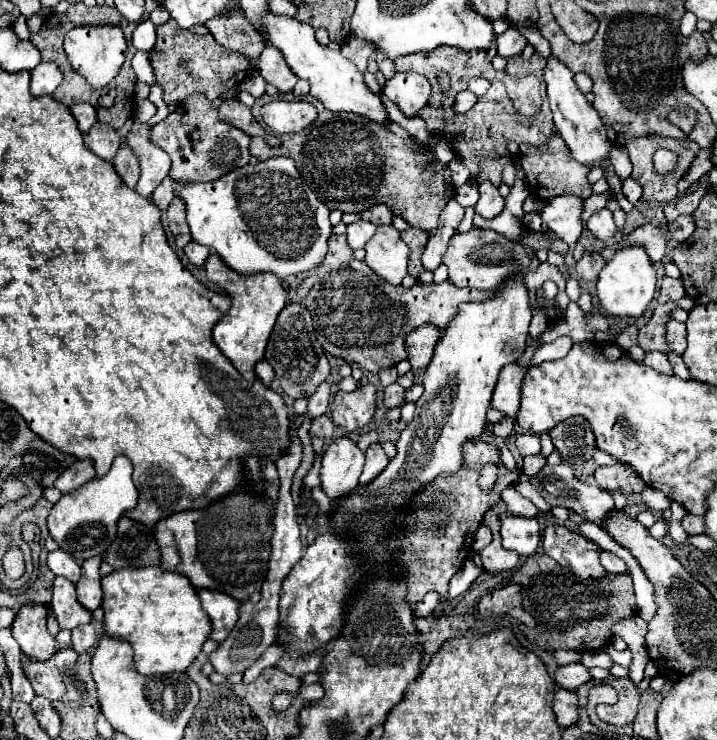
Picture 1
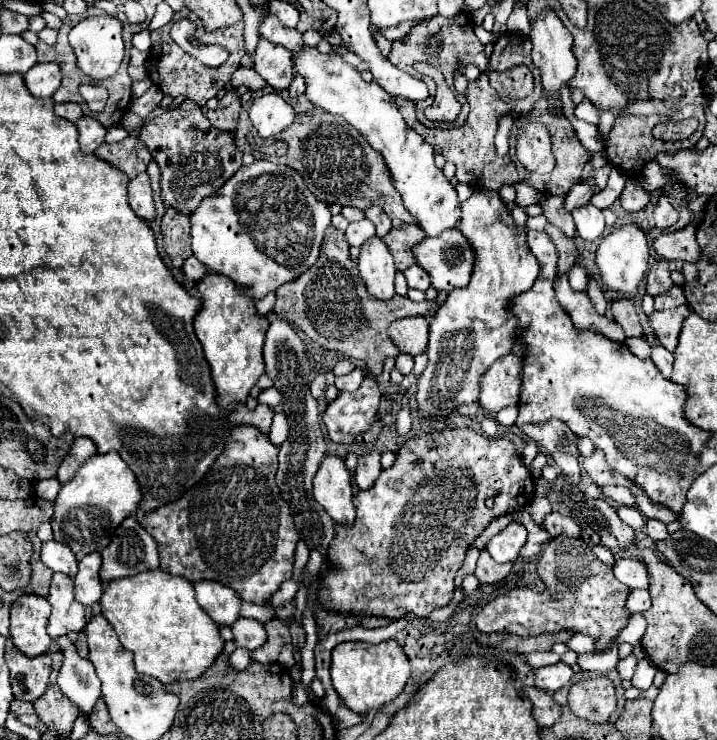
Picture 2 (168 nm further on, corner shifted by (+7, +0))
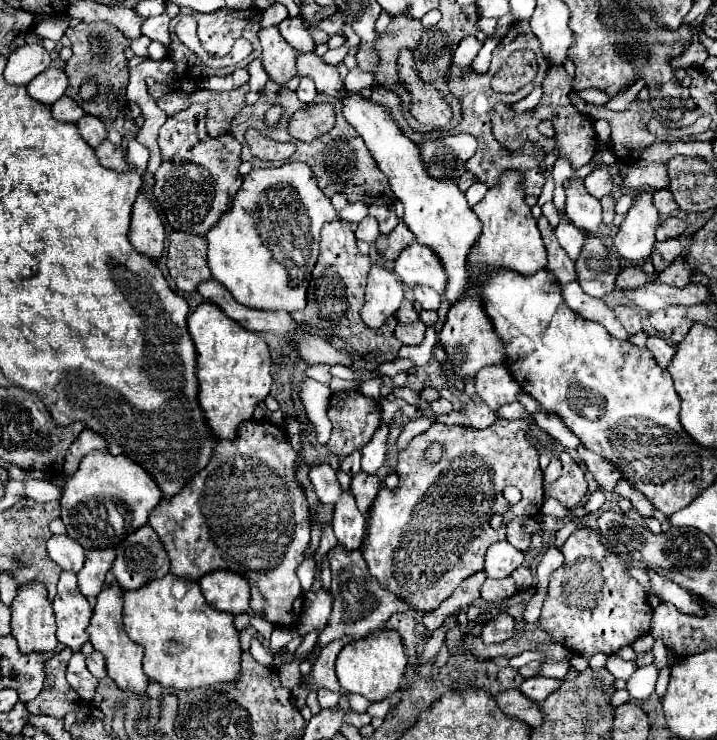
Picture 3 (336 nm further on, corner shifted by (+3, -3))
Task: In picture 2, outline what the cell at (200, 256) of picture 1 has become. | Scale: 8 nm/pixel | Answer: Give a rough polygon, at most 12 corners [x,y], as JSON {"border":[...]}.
{"border":[[189,257],[183,263],[183,273],[189,281],[199,281],[207,267]]}

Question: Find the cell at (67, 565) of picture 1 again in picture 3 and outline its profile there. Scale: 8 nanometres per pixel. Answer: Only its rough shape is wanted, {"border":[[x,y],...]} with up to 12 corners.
{"border":[[67,534],[51,536],[47,552],[63,570],[79,572],[85,550]]}

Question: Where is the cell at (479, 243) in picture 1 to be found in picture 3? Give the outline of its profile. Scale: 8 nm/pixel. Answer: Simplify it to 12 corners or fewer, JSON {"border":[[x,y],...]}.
{"border":[[411,244],[393,262],[407,286],[443,292],[447,276],[427,246]]}

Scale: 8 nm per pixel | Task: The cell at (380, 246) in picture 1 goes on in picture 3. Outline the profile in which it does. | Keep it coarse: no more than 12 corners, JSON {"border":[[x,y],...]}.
{"border":[[373,264],[365,304],[359,310],[369,328],[381,328],[397,312],[403,284]]}

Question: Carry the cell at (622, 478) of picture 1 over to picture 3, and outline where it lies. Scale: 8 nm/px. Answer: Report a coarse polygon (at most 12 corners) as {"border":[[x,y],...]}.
{"border":[[579,446],[579,458],[603,490],[621,480],[619,470],[603,456]]}

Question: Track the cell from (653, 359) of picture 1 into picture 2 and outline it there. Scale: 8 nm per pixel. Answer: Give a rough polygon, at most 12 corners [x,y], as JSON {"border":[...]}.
{"border":[[643,337],[625,339],[629,351],[639,359],[651,357],[651,347]]}

